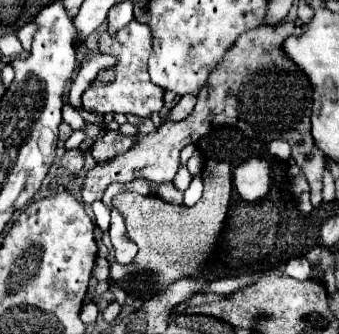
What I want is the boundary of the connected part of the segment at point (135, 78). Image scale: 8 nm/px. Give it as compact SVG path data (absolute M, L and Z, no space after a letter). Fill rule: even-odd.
M130 21L124 29L118 31L116 37L110 37L108 31L100 35L100 51L102 53L114 53L120 63L114 67L116 69L116 81L110 85L96 85L92 83L86 93L82 95L82 107L88 113L134 113L138 117L150 117L152 113L158 113L164 107L162 95L164 91L156 85L152 85L146 63L152 51L152 31L138 21Z

